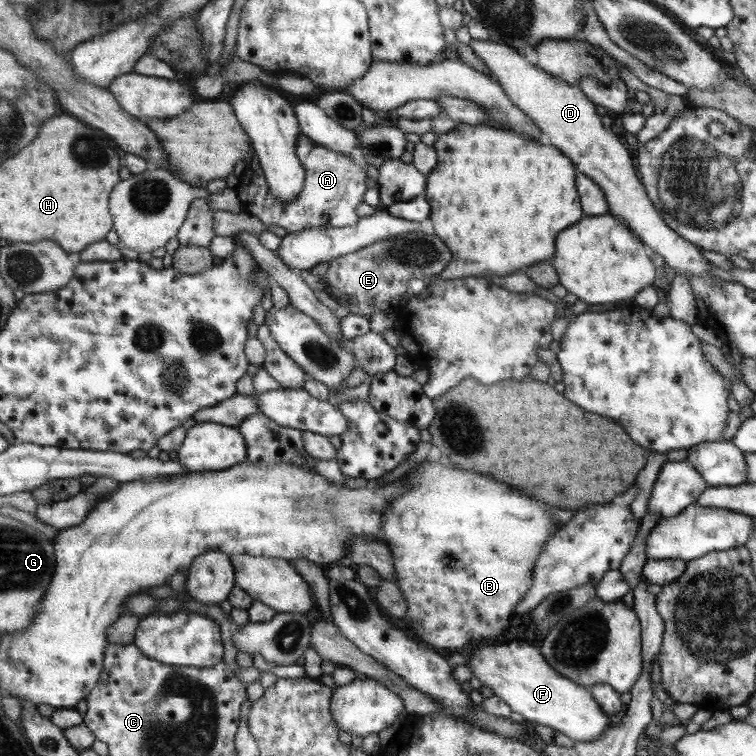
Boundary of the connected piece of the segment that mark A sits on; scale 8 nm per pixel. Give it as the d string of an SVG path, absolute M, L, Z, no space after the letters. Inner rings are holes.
M300 133L297 140L297 156L306 168L306 185L295 202L279 202L269 190L260 160L251 153L247 167L239 177L234 190L238 194L244 213L258 218L264 225L280 226L288 233L298 233L314 228L344 228L358 221L356 206L361 205L366 192L366 172L356 166L348 155L320 146L314 139Z

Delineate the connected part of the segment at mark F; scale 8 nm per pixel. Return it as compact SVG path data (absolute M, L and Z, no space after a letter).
M510 642L504 646L484 646L465 650L470 656L468 666L482 686L494 691L494 695L510 706L511 712L522 715L525 721L548 726L562 732L573 741L596 740L610 727L604 708L593 698L592 690L560 675L542 654L526 642Z

